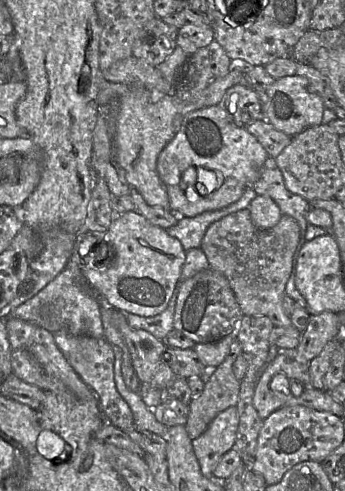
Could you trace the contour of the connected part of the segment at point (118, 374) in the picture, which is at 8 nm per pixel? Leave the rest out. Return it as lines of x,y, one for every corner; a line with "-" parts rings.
112,346
112,347
114,348
114,355
115,355
115,362
114,362
115,385
119,394
128,404
128,406
132,411
135,428
146,430
163,438
167,438
169,427
157,421
153,413
153,409
150,409
145,405
139,393
130,391
127,388
121,371
122,350
120,350
118,346

